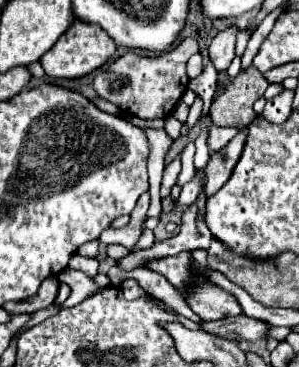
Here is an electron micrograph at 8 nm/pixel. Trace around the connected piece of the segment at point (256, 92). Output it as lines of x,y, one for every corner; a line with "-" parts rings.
253,65
241,69
241,73
233,79
229,79
227,71
219,73
217,85
221,87
225,81
229,83
213,99
213,105
209,109
211,121
221,127
235,127
243,131
257,117
253,103
265,93
269,83
261,73
257,73
257,69
253,69

